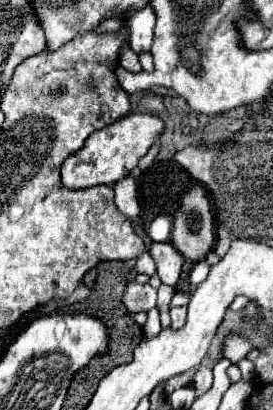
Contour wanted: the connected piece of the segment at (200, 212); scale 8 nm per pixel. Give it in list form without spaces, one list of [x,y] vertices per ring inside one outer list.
[[[192,186],[174,216],[172,244],[192,262],[202,260],[214,246],[214,218],[204,186]]]

